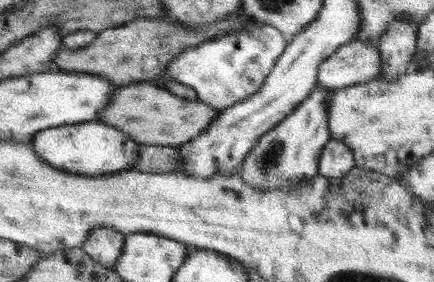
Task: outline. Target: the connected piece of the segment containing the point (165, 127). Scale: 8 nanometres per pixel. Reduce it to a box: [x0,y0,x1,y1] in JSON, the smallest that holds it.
[99,81,221,146]

